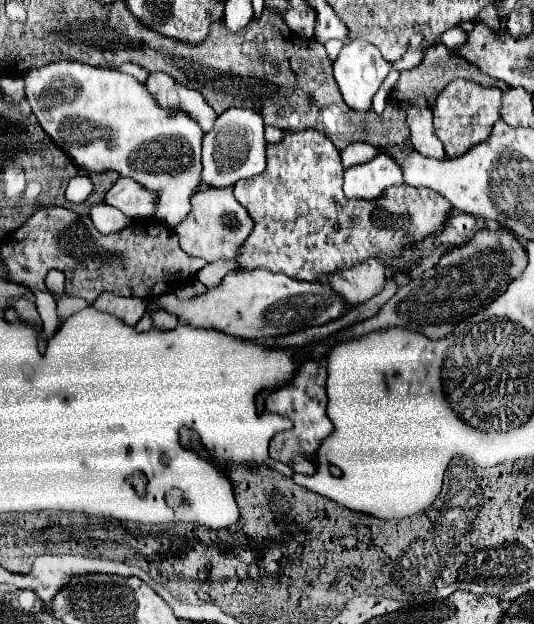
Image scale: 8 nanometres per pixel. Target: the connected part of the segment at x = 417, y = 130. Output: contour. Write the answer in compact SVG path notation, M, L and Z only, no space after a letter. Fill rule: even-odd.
M405 106L407 110L407 124L411 130L411 142L417 152L429 158L445 158L443 144L439 138L435 138L435 128L433 128L433 114L429 108L415 108L415 106Z

